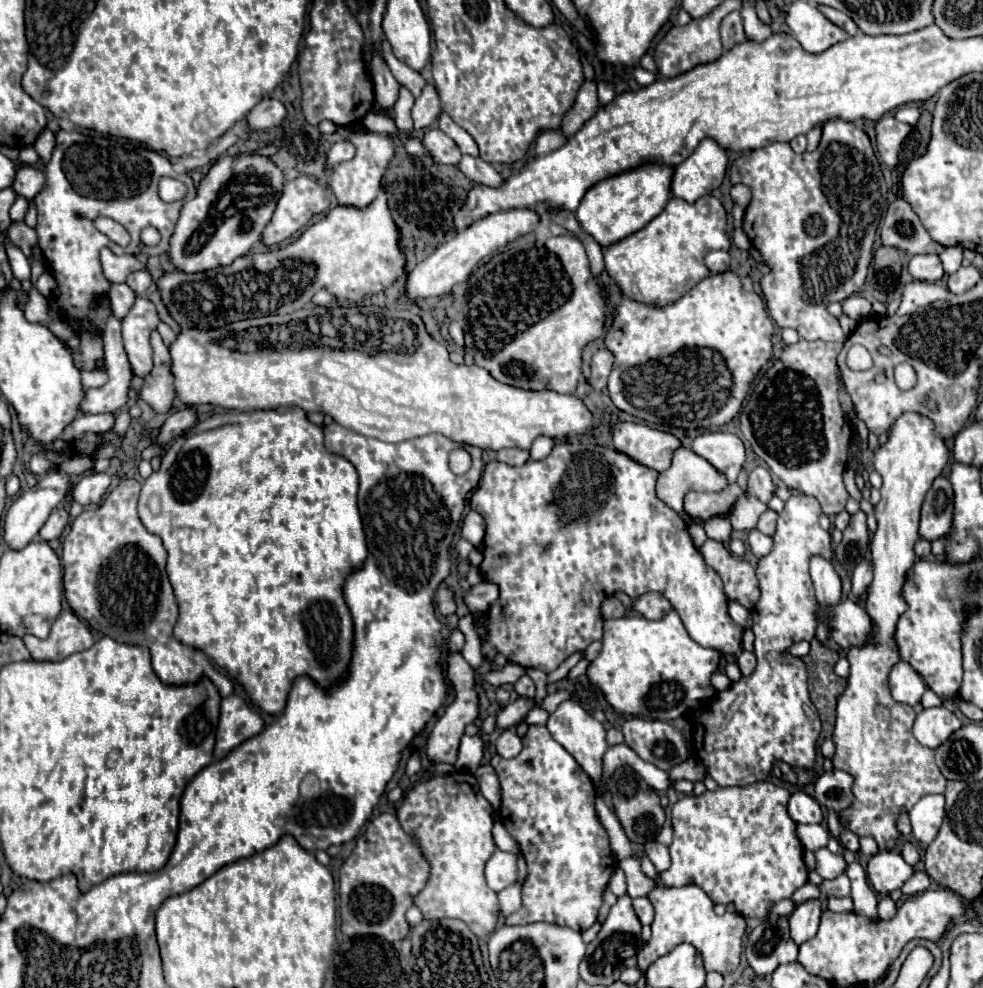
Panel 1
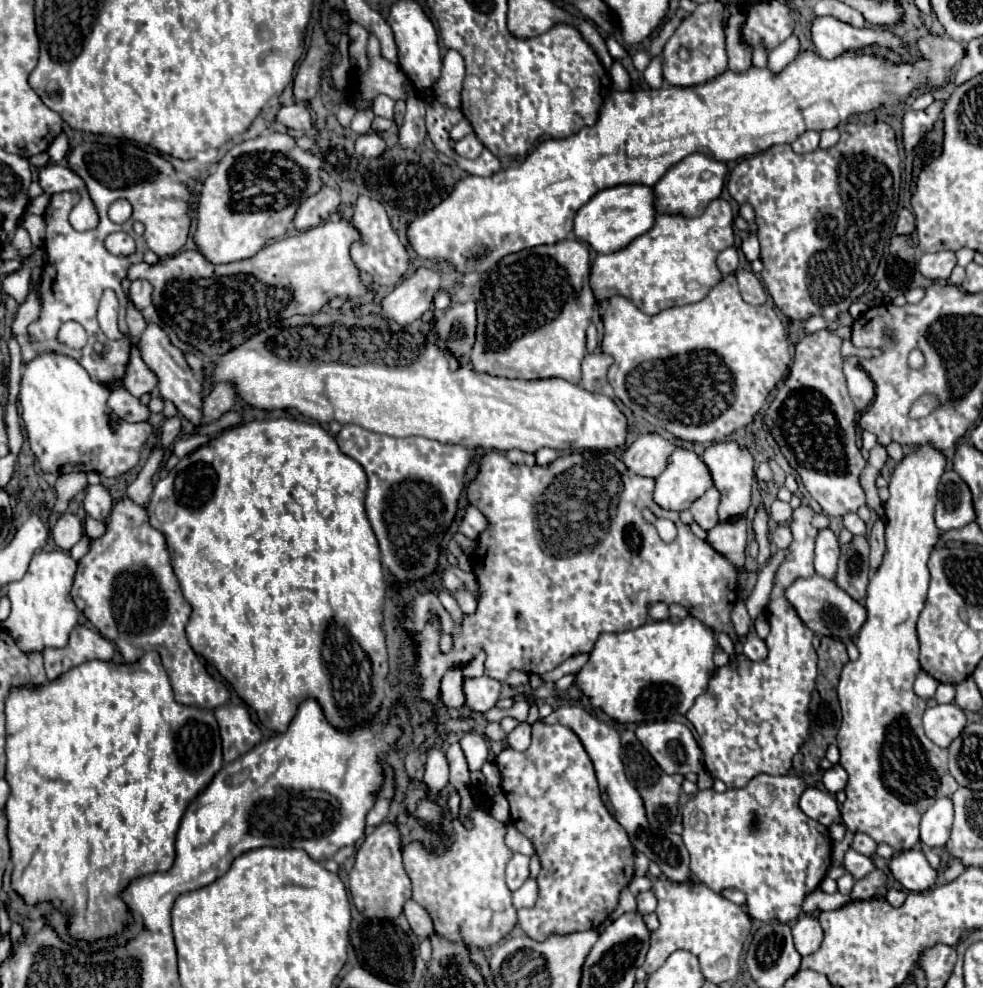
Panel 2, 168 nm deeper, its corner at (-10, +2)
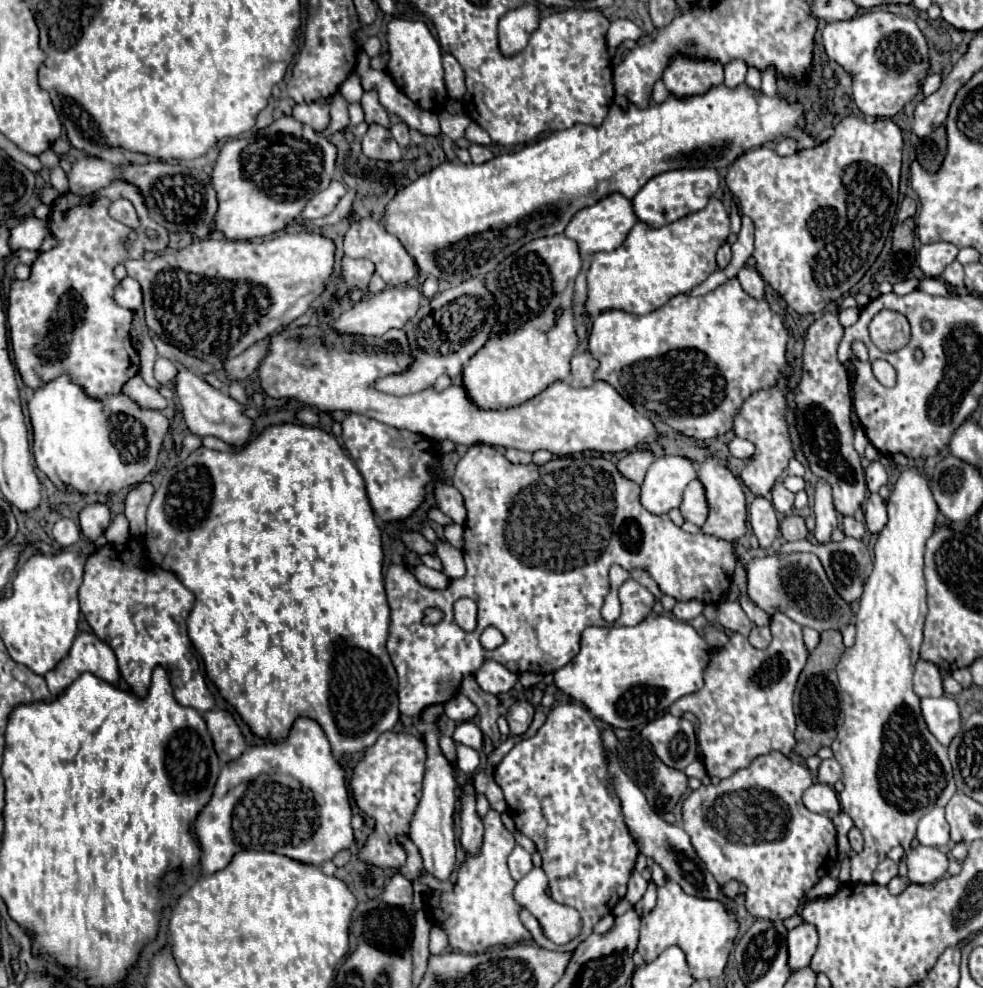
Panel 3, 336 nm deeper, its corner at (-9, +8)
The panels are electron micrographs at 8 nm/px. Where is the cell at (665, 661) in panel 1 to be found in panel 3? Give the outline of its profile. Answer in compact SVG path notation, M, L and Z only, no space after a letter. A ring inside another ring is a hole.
M661 614L649 616L631 628L585 628L579 654L555 672L555 684L583 702L605 724L635 728L663 716L681 696L699 692L707 664L709 646L697 630L687 622Z

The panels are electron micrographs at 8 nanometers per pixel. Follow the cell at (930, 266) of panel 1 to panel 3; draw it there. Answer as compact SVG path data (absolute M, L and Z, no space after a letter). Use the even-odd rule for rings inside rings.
M949 242L925 244L919 250L917 263L925 276L939 278L943 274L943 270L955 260L957 252L959 252L957 246L953 246Z

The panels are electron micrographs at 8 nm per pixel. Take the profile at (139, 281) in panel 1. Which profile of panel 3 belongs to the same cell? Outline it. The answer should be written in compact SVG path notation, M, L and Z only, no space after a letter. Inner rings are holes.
M129 276L125 280L121 280L119 286L115 288L115 302L123 308L129 308L129 310L141 310L143 292L139 288L139 282Z

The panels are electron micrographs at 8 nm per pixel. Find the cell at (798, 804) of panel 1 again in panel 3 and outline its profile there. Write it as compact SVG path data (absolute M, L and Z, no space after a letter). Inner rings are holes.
M813 784L811 788L805 790L803 794L803 804L811 810L811 812L819 812L819 814L827 814L829 818L833 818L835 814L841 812L839 802L837 802L837 792L829 786L829 784Z

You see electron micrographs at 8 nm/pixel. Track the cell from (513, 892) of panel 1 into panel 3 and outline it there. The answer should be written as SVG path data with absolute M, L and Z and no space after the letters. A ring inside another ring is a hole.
M533 868L527 876L523 876L513 896L521 908L527 908L543 926L549 940L555 944L567 944L581 932L579 914L563 904L557 904L547 894L547 876L541 868Z

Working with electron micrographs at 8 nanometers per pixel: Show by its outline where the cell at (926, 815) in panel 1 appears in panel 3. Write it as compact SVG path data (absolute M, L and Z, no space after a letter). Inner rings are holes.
M935 806L917 824L917 840L923 846L945 846L949 844L949 824L945 820L945 808Z

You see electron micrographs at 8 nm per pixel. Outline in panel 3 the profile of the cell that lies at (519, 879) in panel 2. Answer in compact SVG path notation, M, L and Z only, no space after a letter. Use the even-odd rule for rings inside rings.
M515 846L513 852L509 854L509 872L511 872L513 880L521 880L531 868L533 868L531 854L527 850Z

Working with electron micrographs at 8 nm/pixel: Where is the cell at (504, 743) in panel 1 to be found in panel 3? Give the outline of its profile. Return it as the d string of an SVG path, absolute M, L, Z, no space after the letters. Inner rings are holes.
M517 700L509 712L507 712L507 722L509 722L509 728L511 728L511 736L521 736L527 732L531 720L533 720L533 706L527 702L527 700Z

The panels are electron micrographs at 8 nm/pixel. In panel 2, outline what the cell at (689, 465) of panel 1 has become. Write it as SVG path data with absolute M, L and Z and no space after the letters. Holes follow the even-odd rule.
M676 448L672 452L672 456L668 458L668 466L664 468L664 472L656 478L654 502L664 510L682 512L686 508L690 508L690 504L696 498L700 498L700 494L704 494L708 488L712 488L712 478L708 474L708 468L704 466L704 462L692 450Z

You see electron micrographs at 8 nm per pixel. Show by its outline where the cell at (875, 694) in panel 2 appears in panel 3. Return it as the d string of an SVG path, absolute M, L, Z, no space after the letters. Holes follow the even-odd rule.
M907 468L899 474L893 492L887 500L889 522L875 542L875 564L869 580L865 582L865 592L859 600L859 610L855 616L855 648L847 648L837 664L841 700L845 722L839 736L831 744L835 760L843 766L845 790L839 794L839 804L845 814L851 816L853 824L861 830L865 838L865 848L855 858L851 858L851 882L869 884L873 870L893 846L911 848L915 838L917 822L933 806L945 806L955 794L955 780L951 774L951 762L947 748L935 740L929 732L921 708L919 696L913 692L913 672L919 660L919 646L923 638L923 622L927 614L925 604L925 578L923 578L923 552L925 542L935 530L935 518L939 506L935 504L927 474L915 468Z

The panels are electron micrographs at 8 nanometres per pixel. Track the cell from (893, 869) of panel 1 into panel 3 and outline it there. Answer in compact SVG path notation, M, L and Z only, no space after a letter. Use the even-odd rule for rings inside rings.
M915 846L905 856L907 864L907 878L913 884L933 884L943 878L947 872L947 856L937 848L929 846Z

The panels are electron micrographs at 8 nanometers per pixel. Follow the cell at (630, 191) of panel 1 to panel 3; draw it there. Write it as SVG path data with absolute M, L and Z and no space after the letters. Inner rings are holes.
M615 192L611 196L605 196L603 200L599 200L593 206L587 206L583 210L579 210L571 222L565 228L565 236L573 238L579 244L581 254L593 254L593 252L611 252L615 248L619 248L623 244L623 240L627 238L629 230L637 224L637 216L633 210L633 204L629 198L625 198L623 194Z

